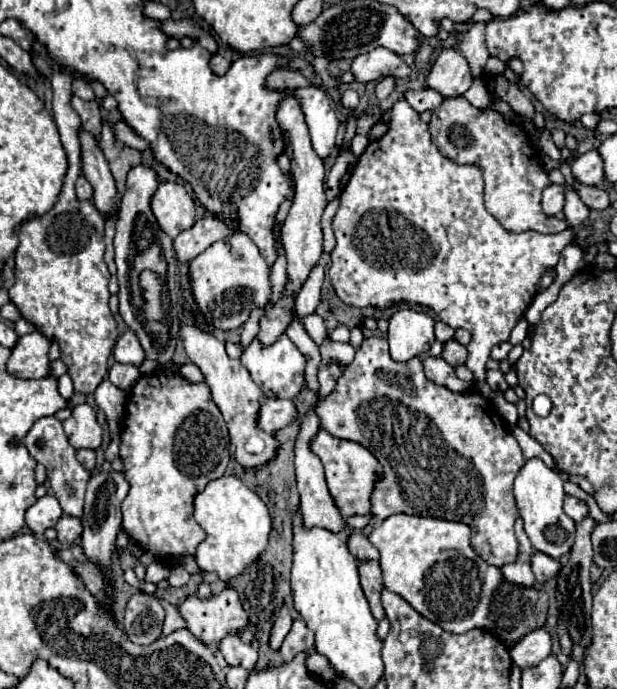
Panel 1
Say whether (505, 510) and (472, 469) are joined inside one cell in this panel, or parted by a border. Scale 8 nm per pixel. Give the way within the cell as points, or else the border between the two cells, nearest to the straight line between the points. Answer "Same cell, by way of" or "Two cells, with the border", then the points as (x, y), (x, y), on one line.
Same cell, by way of (484, 512)

